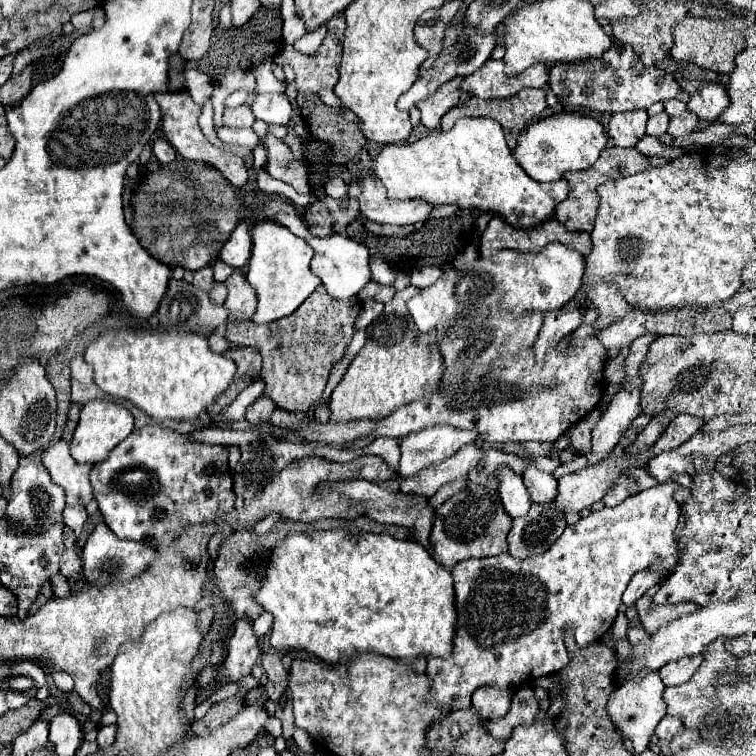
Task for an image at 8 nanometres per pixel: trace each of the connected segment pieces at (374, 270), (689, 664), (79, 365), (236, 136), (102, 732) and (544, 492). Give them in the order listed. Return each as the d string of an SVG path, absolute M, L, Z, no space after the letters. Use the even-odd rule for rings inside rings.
M371 258L371 275L372 279L379 284L385 286L391 286L393 284L393 280L395 280L395 276L397 276L397 272L392 266L389 266L385 260L381 260L381 258Z
M683 656L679 660L673 660L669 664L665 664L659 670L659 676L663 680L665 686L677 686L677 684L685 684L687 680L691 680L691 676L697 672L697 668L701 666L703 656Z
M73 356L71 358L71 376L83 384L93 382L93 368L83 360L83 356Z
M221 126L217 130L217 136L219 140L227 142L227 144L241 144L241 146L257 146L257 136L251 128L229 128L229 126Z
M111 724L111 726L101 726L99 728L99 734L97 734L97 744L101 748L109 748L113 742L115 742L115 732L117 732L117 726Z
M533 464L527 466L527 470L523 472L523 482L531 494L531 500L537 504L553 502L553 498L557 498L557 478Z

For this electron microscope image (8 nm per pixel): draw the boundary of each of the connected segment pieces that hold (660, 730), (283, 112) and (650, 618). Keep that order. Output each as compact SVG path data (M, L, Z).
M665 716L661 722L659 722L659 726L657 726L657 730L655 730L655 734L659 736L659 738L667 738L667 740L671 740L679 730L683 728L683 722L681 722L681 718L675 718L675 716Z
M257 94L251 110L267 124L287 124L291 118L291 104L285 94Z
M643 596L641 600L637 600L635 608L637 608L637 612L639 612L641 626L651 634L653 630L657 630L659 626L663 626L665 622L671 622L671 620L675 620L675 618L681 618L681 616L685 616L685 614L691 614L691 612L695 612L699 606L693 604L693 602L659 606L659 604L653 604L651 598Z

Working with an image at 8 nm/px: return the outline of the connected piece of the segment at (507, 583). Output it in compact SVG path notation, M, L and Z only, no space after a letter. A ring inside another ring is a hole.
M675 482L657 484L615 508L591 512L575 524L569 524L559 540L541 556L517 560L511 554L493 558L471 558L459 562L453 570L457 628L453 652L445 658L427 658L427 676L431 678L433 700L447 710L465 710L471 706L471 694L487 684L495 686L523 686L535 678L557 674L571 662L569 650L563 646L563 628L573 630L575 642L581 648L593 646L613 626L621 594L637 572L659 570L669 576L681 556L675 538L675 526L681 516L679 504L673 500Z

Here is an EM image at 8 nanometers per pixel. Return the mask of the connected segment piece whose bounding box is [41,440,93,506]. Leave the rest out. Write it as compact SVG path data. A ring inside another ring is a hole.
M59 440L41 454L43 466L47 468L51 480L65 490L67 504L89 504L93 500L93 490L89 484L89 464L77 464L69 454L69 442Z

